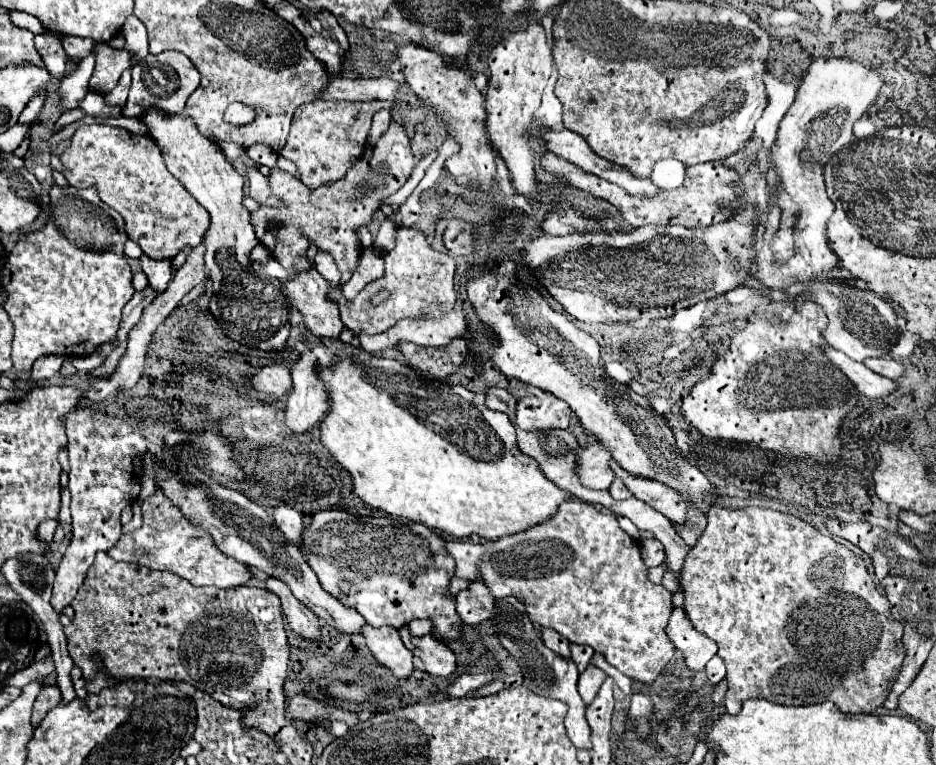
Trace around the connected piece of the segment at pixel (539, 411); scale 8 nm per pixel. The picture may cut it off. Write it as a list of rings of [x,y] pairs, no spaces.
[[[544,393],[544,397],[524,397],[518,401],[516,423],[520,429],[568,429],[572,409],[558,397]]]

